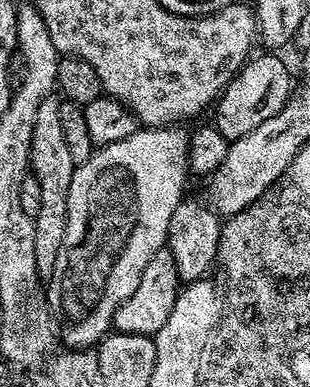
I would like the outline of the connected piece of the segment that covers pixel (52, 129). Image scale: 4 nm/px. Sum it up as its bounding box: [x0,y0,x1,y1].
[30,94,77,276]

